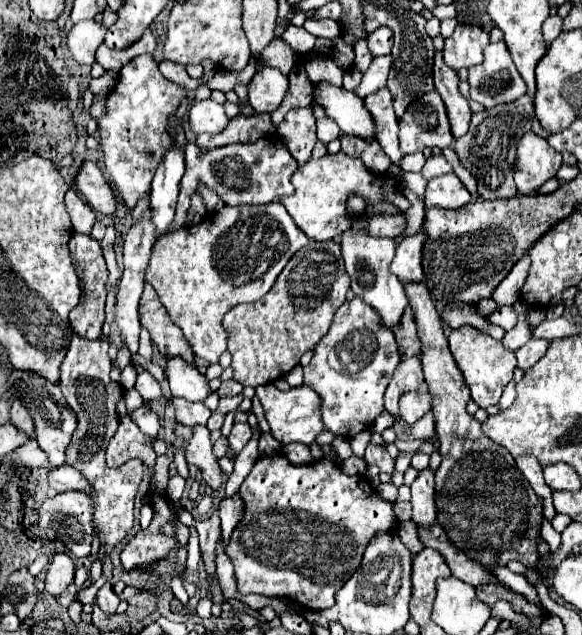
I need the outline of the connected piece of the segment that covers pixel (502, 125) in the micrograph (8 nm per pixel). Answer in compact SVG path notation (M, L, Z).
M526 93L514 103L496 105L492 109L484 109L472 115L470 131L464 137L456 139L454 151L460 163L478 179L478 195L482 199L508 199L518 193L514 185L516 147L518 141L524 137L524 133L532 129L532 121L534 121L534 103Z

